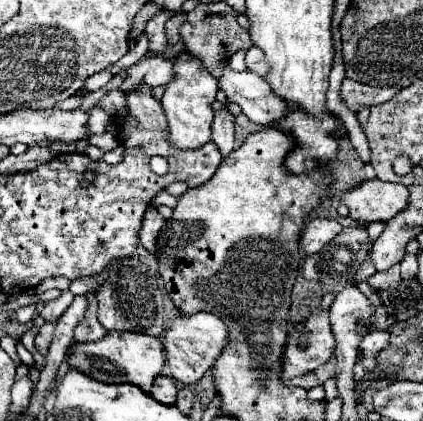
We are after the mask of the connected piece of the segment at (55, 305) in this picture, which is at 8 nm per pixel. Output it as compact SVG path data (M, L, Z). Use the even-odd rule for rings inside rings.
M65 290L59 298L45 302L45 304L39 308L39 316L41 316L45 322L57 322L57 318L69 308L69 304L73 302L73 298L75 298L75 296L73 296L69 290Z

